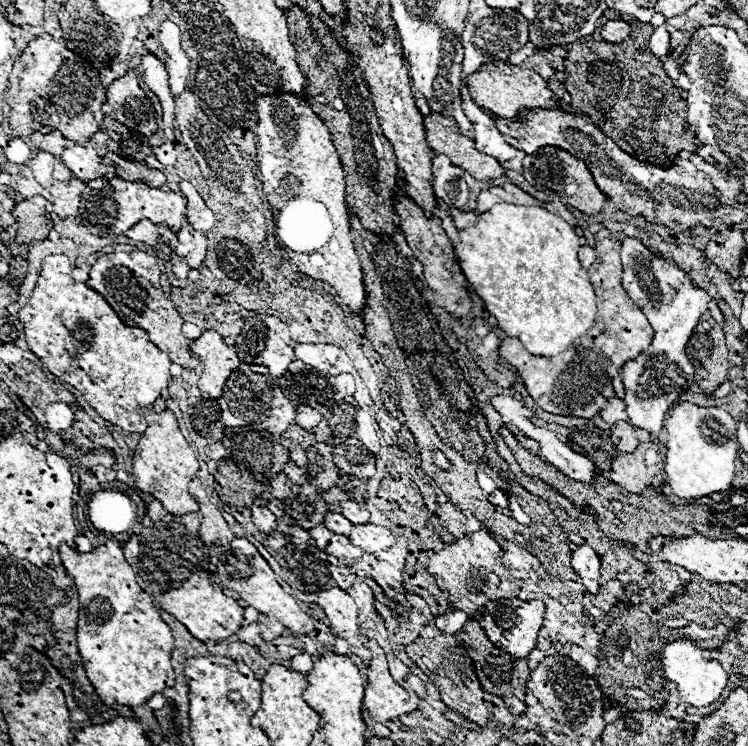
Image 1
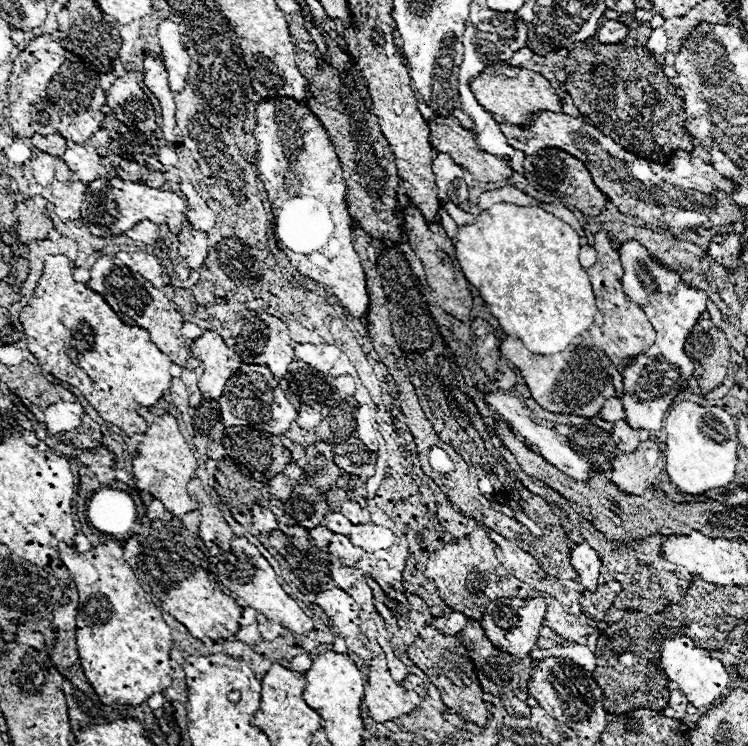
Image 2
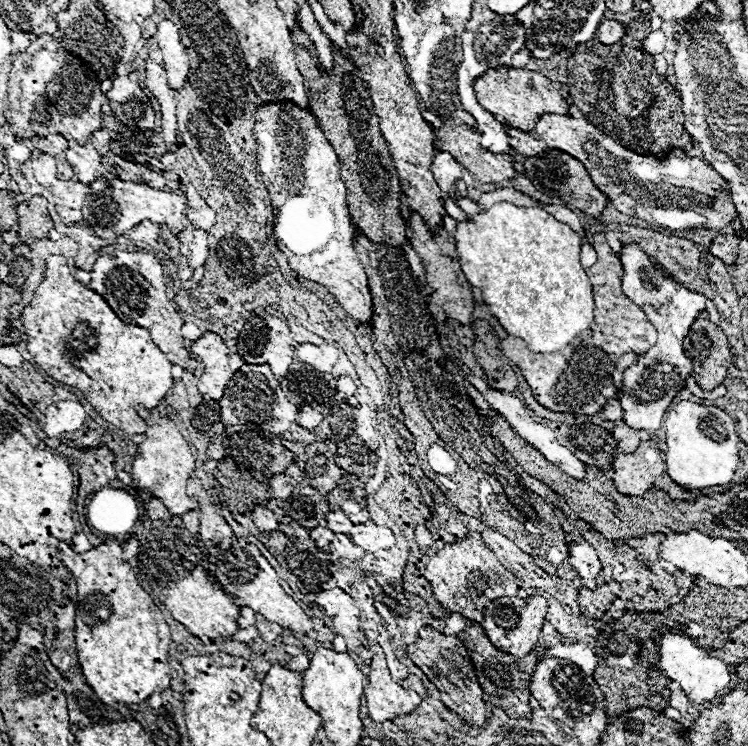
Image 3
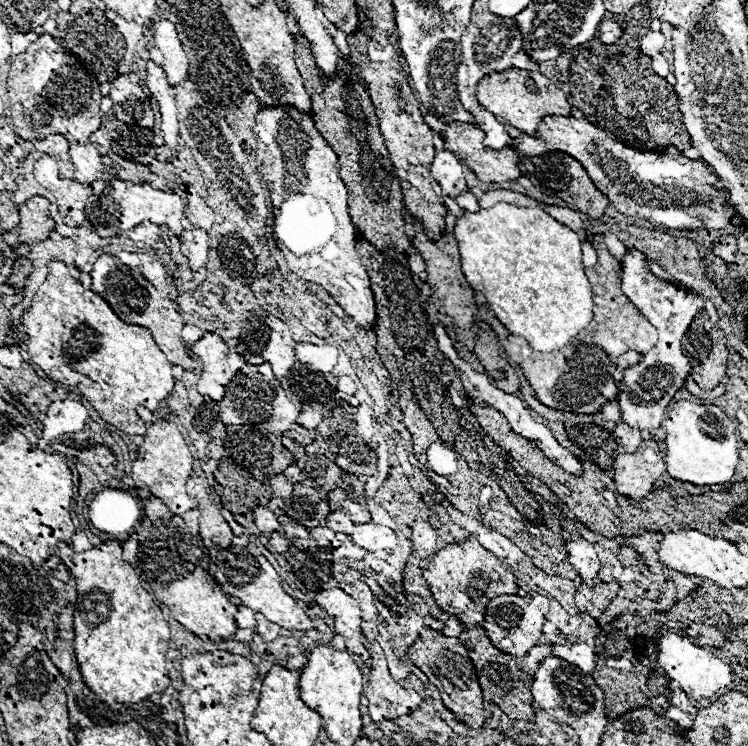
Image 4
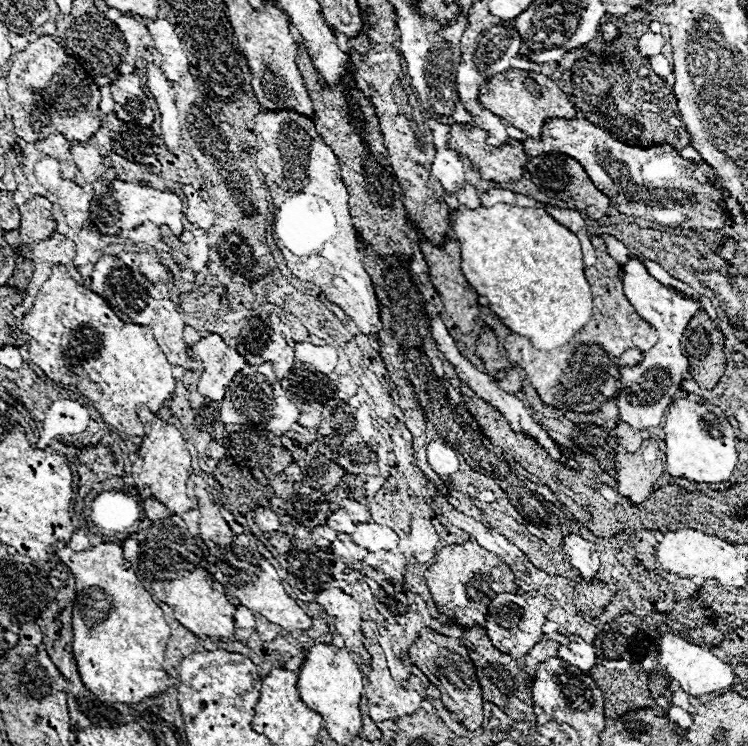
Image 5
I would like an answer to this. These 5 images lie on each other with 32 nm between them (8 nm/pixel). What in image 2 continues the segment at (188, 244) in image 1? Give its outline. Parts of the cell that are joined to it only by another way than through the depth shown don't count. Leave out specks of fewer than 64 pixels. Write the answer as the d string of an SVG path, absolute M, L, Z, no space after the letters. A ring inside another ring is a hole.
M186 226L184 228L186 232L182 234L182 244L180 244L180 254L186 258L188 266L192 270L200 268L204 264L204 258L208 254L208 246L206 246L206 234L202 232L194 232L192 226ZM190 230L190 232L188 232ZM190 240L190 244L186 244Z

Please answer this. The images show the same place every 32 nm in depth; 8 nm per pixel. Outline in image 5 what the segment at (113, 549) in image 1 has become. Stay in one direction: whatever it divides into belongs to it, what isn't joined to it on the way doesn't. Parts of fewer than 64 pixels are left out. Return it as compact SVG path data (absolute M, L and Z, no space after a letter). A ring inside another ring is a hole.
M56 542L56 554L76 578L74 604L80 608L74 608L72 612L72 632L74 632L72 652L84 686L92 694L96 694L100 702L120 702L120 704L136 704L152 694L160 694L166 688L173 686L174 681L164 670L164 652L166 652L166 642L170 638L170 626L164 620L164 612L144 590L132 566L122 558L122 546L114 542L104 542L92 546L90 550L74 552L66 546L66 542Z

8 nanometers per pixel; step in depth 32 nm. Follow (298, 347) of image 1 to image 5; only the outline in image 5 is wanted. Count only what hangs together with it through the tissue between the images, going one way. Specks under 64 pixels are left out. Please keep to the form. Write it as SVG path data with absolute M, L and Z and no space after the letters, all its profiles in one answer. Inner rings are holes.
M296 342L296 360L310 364L316 372L330 374L338 362L338 350L332 346L314 346L308 342Z

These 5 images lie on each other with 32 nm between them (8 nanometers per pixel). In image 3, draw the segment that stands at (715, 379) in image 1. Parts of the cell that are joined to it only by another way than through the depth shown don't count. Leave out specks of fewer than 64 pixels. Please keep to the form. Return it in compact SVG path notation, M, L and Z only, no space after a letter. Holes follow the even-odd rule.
M700 314L684 338L684 352L692 358L692 378L702 390L714 390L726 378L730 364L730 350L726 334L708 320L708 314Z

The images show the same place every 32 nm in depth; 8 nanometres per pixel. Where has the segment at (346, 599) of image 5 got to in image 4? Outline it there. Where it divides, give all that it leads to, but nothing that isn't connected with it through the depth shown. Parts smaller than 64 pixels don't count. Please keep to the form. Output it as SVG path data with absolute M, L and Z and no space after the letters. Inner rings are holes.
M340 588L318 592L316 602L326 610L328 616L332 616L334 632L344 636L348 652L358 654L364 662L370 660L370 652L362 644L362 632L360 632L362 618L360 618L358 602Z

